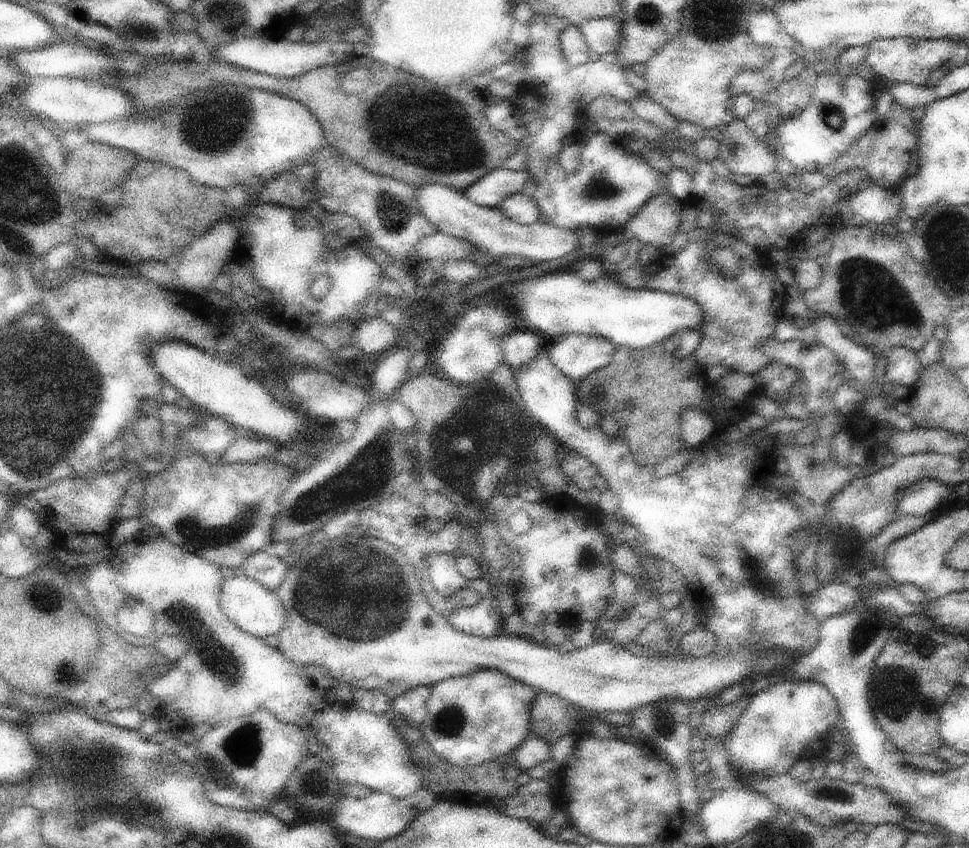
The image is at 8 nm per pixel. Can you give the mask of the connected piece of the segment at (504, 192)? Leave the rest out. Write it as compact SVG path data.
M504 166L488 173L462 192L481 205L498 207L506 197L522 192L530 177L526 170L515 171Z

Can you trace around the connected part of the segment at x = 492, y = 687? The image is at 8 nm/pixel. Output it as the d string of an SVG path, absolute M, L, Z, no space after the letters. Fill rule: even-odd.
M492 667L459 677L448 677L433 686L428 712L423 723L424 738L438 756L450 764L474 767L498 760L499 757L511 757L515 750L532 735L531 708L538 696L537 689L524 681L519 681L507 672Z

